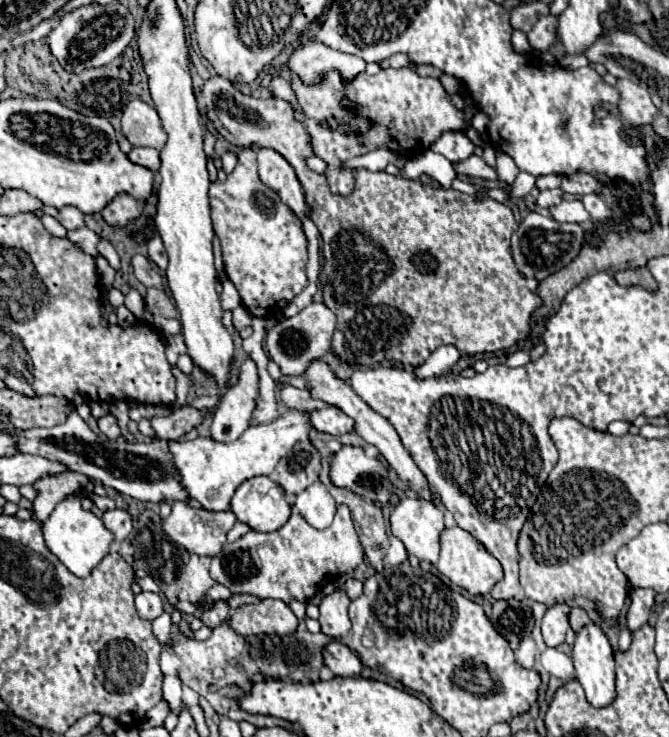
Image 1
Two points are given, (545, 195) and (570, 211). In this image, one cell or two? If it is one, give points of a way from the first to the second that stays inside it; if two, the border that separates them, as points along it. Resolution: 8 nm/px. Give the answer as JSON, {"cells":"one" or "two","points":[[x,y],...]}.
{"cells":"two","points":[[548,213],[553,207],[556,207],[558,204],[560,204],[560,202],[562,202],[563,199]]}

